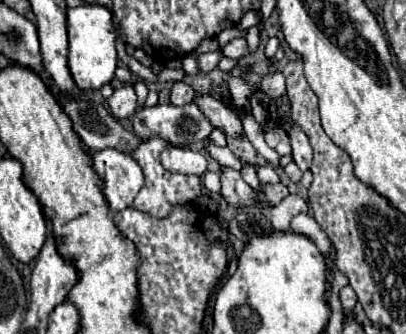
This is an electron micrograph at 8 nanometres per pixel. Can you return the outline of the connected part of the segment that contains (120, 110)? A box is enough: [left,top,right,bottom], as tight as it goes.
[109,85,137,119]

